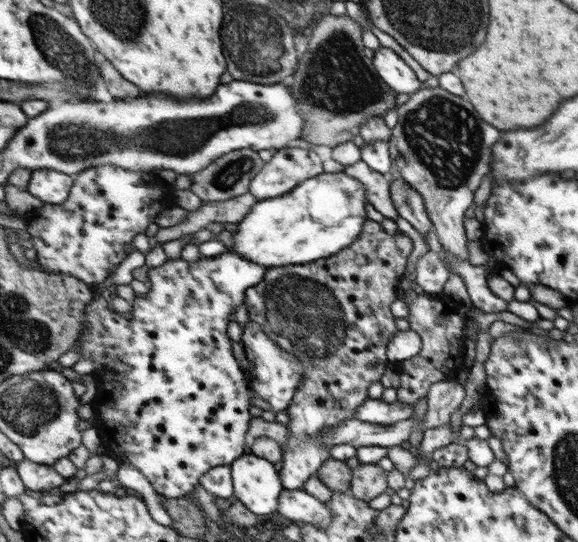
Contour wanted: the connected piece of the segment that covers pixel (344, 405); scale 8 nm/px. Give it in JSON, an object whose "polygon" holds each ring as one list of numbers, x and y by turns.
{"polygon":[[368,218,365,219,364,223,364,229,362,229,361,233,357,235,357,238,354,239,352,243,349,243,348,246,345,247,344,250,337,251,336,254,331,255,329,258,322,258,318,259,316,262,310,262,310,263,303,263,298,265,283,265,280,267,269,267,265,271,264,278,262,278,262,282,258,283,257,285,252,285,252,287,248,287,248,289,245,290,244,294,244,305,246,306,246,313,248,315,249,321,253,321,254,323,257,323,261,330,265,332,266,335,269,336,270,339,273,340,274,343,277,344,278,347,281,347,283,351,288,351,291,353,300,363,303,365,303,374,301,377,300,383,297,385,296,393,293,395,292,402,290,403,290,406,287,407,286,412,289,417,289,420,285,424,287,427,287,430,289,431,289,435,287,435,287,445,285,445,283,449,282,459,281,459,281,465,280,465,280,471,282,471,282,487,286,487,288,491,302,489,302,487,305,486,306,480,309,479,310,476,316,475,318,469,321,467,321,463,325,461,325,459,329,458,329,452,327,451,328,448,330,448,330,445,323,445,319,439,317,439,318,436,321,436,326,430,329,430,330,428,333,428,334,426,337,426,338,423,344,422,345,419,355,418,354,414,356,414,356,409,358,406,361,405,362,402,365,401,365,399,368,397,366,395,366,389,368,389,368,385,370,383,376,383,376,381,379,381,379,379,382,377,383,371,385,370,385,366,387,365,387,359,386,354,384,354,384,351,386,351,386,343,388,343,388,339,392,337,396,333,396,329,394,329,394,323,392,323,392,311,390,309,391,303,394,302,394,299,396,299,396,285,398,285,398,281,400,281,400,277,403,277,402,273,404,273,405,270,405,263,408,257,408,254,412,251,412,244,411,239,404,234,400,228,397,228,396,232,394,232,393,235,386,234,384,230,382,229,382,226,376,221,369,220]]}

